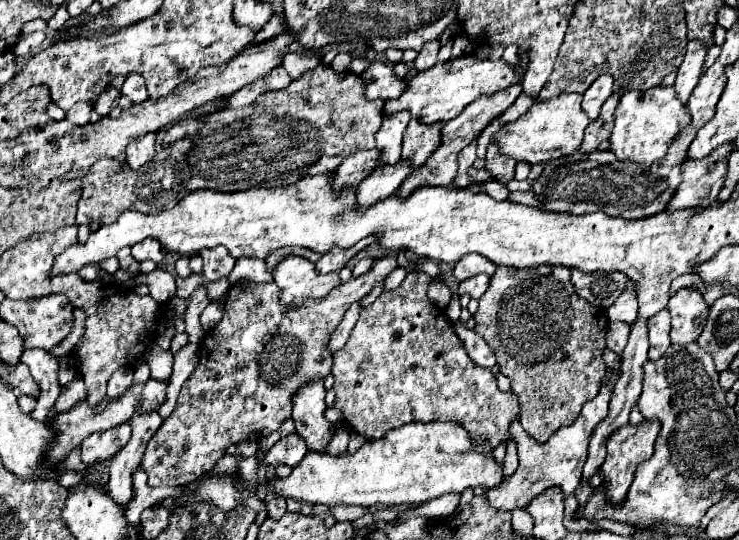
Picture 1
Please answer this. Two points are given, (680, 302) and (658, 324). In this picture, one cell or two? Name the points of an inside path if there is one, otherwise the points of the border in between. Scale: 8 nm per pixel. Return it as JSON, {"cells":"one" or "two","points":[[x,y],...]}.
{"cells":"two","points":[[666,308],[670,313],[670,340],[672,344]]}

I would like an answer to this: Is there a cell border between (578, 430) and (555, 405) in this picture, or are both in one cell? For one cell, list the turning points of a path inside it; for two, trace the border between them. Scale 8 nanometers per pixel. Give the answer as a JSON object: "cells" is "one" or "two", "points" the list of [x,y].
{"cells":"two","points":[[518,418],[523,429],[535,441],[546,443],[551,438],[551,435],[554,435],[561,427],[571,425],[579,416],[583,405],[598,395]]}

